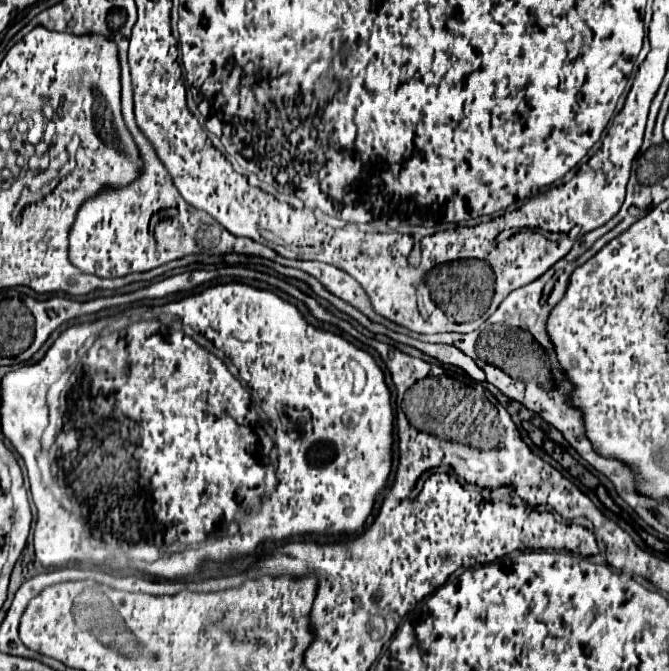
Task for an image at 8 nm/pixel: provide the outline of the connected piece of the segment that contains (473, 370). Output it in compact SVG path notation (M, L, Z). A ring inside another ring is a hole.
M387 330L387 336L393 338L395 342L403 342L403 344L409 344L417 350L421 350L423 354L431 356L431 358L437 358L439 362L443 364L453 364L461 370L465 370L475 382L483 382L485 380L485 374L479 372L479 366L475 366L475 362L471 358L467 358L467 354L463 354L461 350L455 350L455 346L445 346L445 344L425 344L425 342L419 342L419 340L413 340L405 334L397 334L397 332L391 332Z

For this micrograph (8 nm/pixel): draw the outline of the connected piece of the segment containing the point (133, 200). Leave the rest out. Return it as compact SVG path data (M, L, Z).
M123 74L123 116L129 132L135 138L135 144L139 146L141 158L145 160L145 168L139 180L135 180L131 186L117 190L117 192L103 192L83 204L83 208L77 214L75 226L69 234L69 258L71 262L87 272L95 274L99 278L119 278L133 272L147 272L151 268L157 268L161 264L167 264L171 260L185 258L189 254L245 254L245 256L261 256L267 260L273 260L283 266L299 268L313 278L317 278L331 294L345 300L347 304L355 306L359 312L363 312L371 322L385 324L381 316L377 316L371 310L367 294L363 294L363 288L359 282L355 282L347 272L323 264L323 262L301 262L301 260L287 260L279 254L275 254L271 248L265 248L263 244L257 244L249 238L237 238L223 230L207 212L191 208L179 194L179 190L173 186L173 180L163 166L163 162L157 158L151 142L145 138L145 134L139 130L133 118L133 88L131 88L131 76Z

